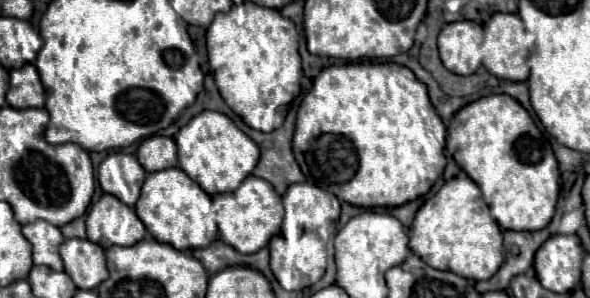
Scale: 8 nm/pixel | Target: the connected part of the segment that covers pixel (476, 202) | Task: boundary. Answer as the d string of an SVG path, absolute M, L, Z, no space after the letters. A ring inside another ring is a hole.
M459 172L429 198L415 214L409 248L437 270L449 270L469 280L489 280L503 262L503 234L483 202L479 186Z

